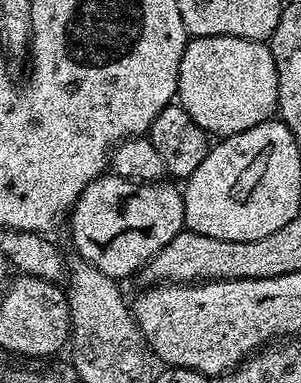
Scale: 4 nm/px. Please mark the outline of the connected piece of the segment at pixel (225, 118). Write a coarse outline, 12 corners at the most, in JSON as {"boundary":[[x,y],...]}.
{"boundary":[[198,36],[178,103],[202,131],[233,136],[273,119],[271,47]]}

